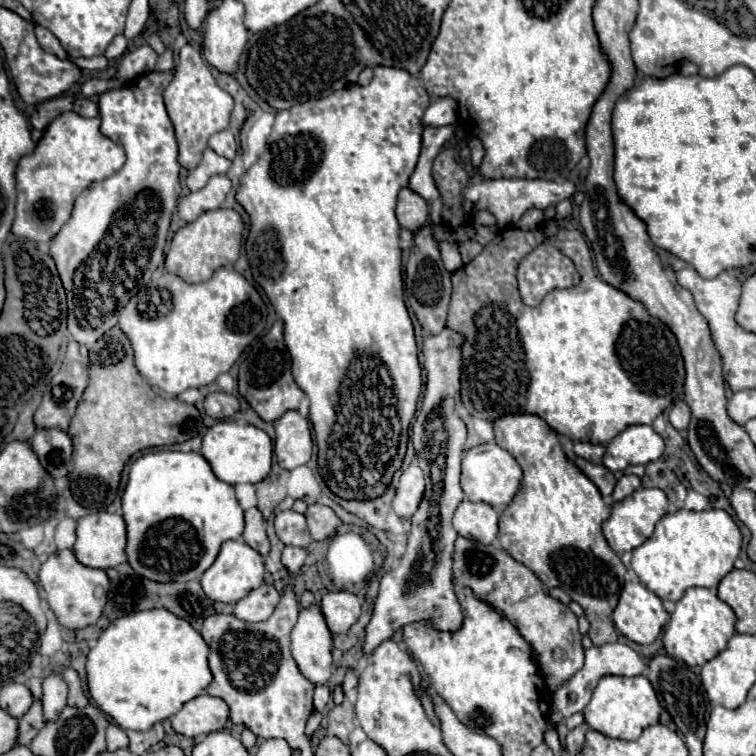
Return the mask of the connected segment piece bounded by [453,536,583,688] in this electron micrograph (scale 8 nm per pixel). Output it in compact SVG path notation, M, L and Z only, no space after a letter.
M469 538L455 540L453 580L469 586L475 598L487 602L517 626L521 636L539 654L539 668L547 676L549 688L559 688L583 666L583 646L577 628L577 616L559 600L551 598L539 578L523 564L513 560L499 544L479 544Z

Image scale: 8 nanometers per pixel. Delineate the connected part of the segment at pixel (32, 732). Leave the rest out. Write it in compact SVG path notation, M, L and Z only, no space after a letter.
M33 702L33 706L29 708L29 712L25 716L19 718L19 738L17 738L17 744L23 744L23 746L29 746L31 740L37 736L37 732L45 726L45 720L43 720L43 706L41 702Z

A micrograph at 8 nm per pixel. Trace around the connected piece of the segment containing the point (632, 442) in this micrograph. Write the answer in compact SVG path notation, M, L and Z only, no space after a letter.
M629 426L617 434L603 456L605 468L621 472L629 464L649 464L663 456L663 438L651 426Z

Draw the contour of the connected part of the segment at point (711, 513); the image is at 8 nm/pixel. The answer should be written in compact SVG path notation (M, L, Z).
M677 510L675 514L665 514L657 522L653 536L633 550L631 568L661 600L677 602L691 586L717 588L721 578L733 570L739 552L741 532L725 510Z

